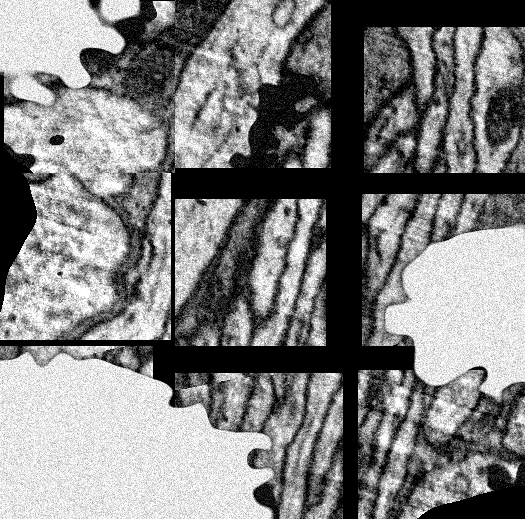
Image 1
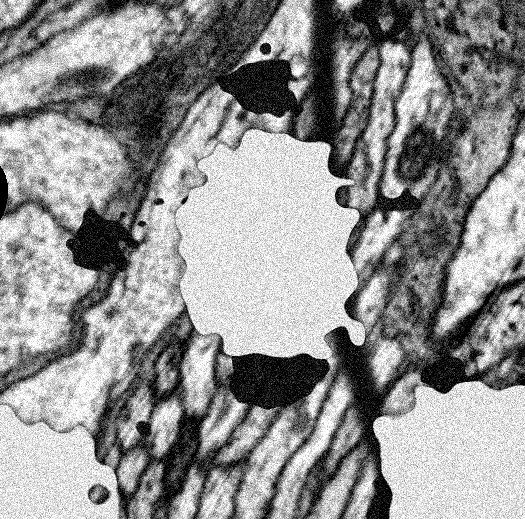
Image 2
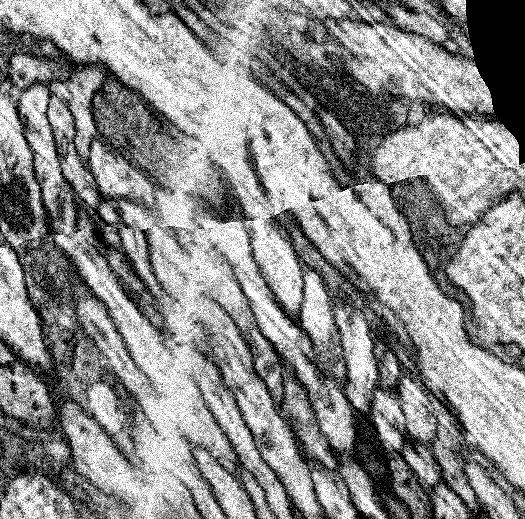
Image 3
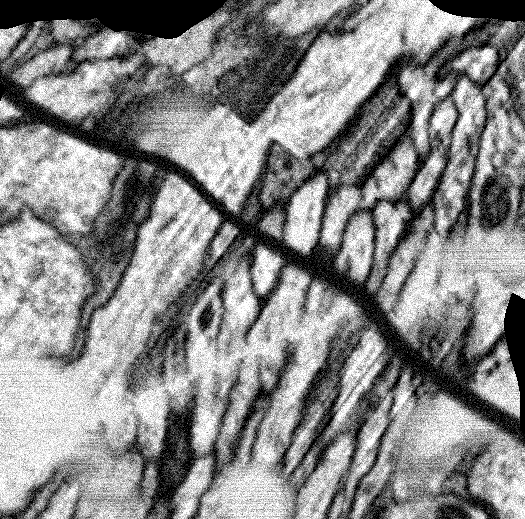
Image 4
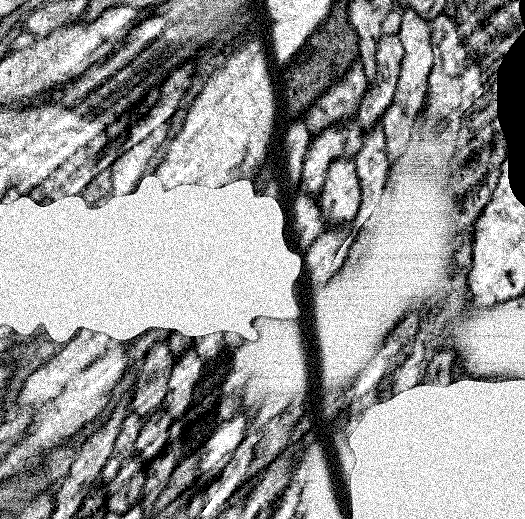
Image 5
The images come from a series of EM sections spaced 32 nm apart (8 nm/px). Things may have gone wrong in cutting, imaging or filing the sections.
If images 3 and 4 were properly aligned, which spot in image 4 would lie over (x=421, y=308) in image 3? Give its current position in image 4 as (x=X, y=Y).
(x=132, y=314)

